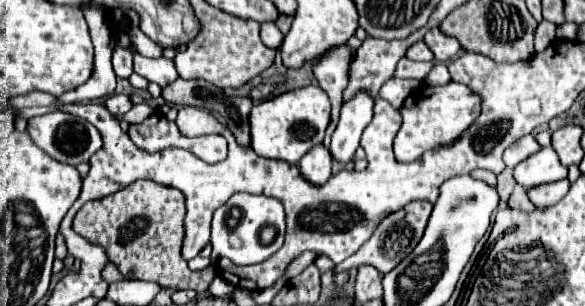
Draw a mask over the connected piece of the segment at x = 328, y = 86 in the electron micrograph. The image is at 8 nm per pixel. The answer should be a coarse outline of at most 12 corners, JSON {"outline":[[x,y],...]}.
{"outline":[[348,45],[326,53],[314,67],[320,87],[332,101],[326,147],[338,123],[346,69]]}

